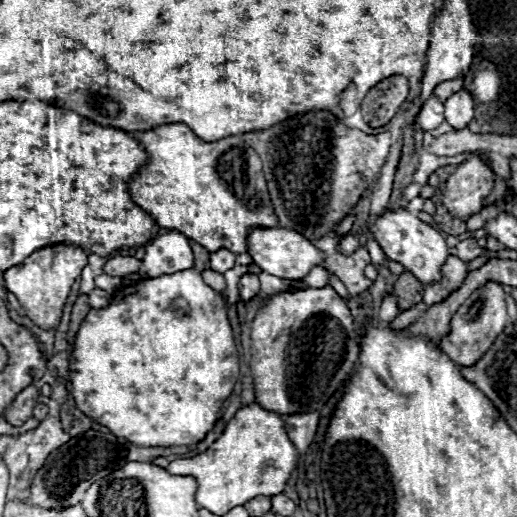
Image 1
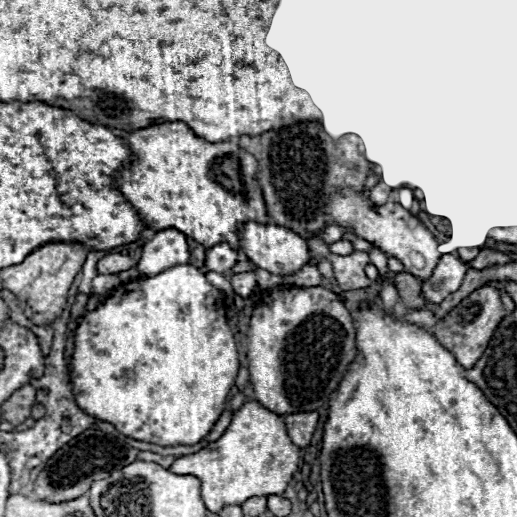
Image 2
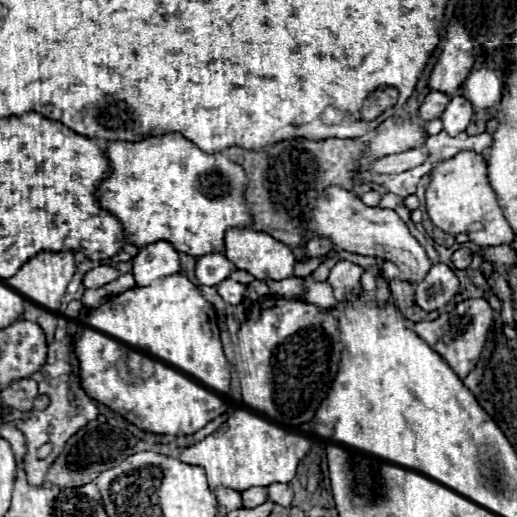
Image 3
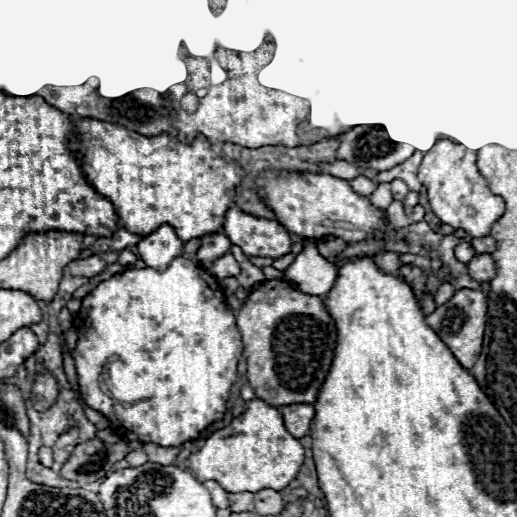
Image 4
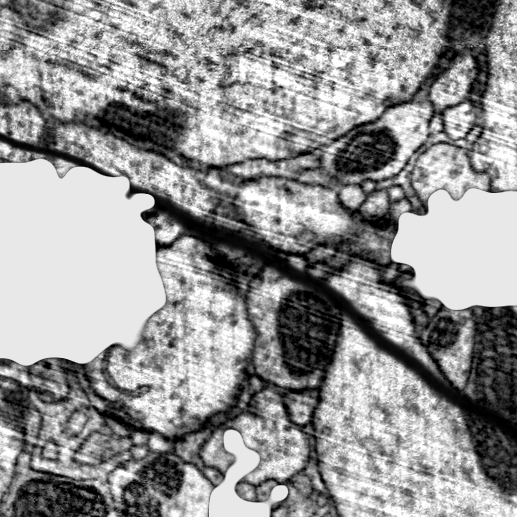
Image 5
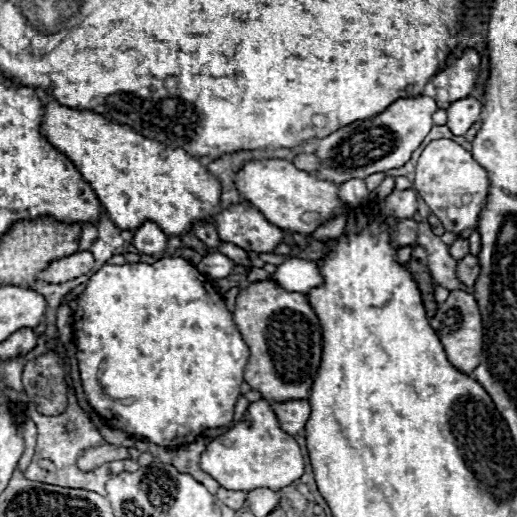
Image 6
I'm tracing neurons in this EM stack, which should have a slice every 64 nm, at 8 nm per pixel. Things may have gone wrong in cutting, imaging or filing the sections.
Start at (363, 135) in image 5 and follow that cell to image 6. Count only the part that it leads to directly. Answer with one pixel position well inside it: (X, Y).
(376, 146)

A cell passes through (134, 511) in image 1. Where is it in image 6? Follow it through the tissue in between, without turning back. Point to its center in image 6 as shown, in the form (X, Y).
(158, 509)

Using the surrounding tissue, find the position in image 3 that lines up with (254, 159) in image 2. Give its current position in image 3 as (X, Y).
(249, 169)

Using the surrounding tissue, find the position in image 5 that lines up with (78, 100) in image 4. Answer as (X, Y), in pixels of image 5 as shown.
(72, 111)

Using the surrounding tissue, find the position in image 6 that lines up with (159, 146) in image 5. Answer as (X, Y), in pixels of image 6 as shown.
(168, 131)

